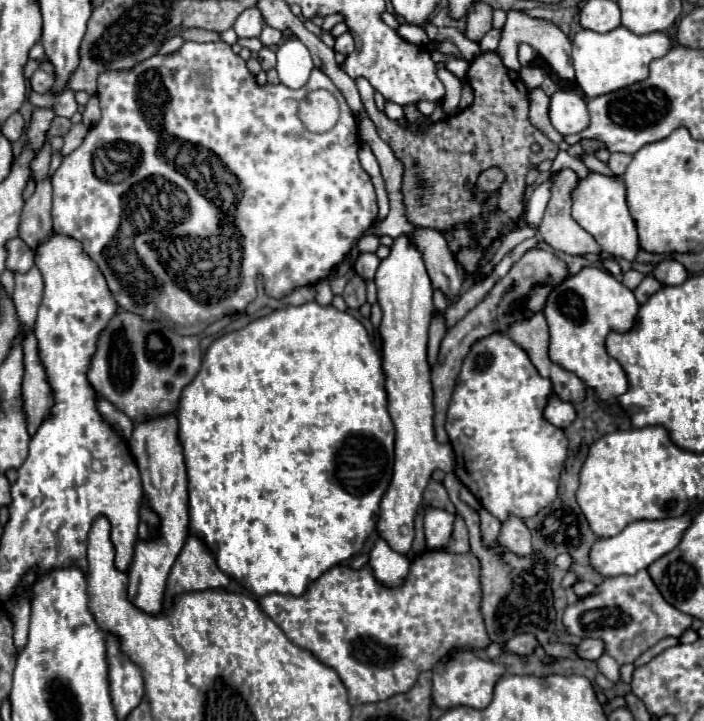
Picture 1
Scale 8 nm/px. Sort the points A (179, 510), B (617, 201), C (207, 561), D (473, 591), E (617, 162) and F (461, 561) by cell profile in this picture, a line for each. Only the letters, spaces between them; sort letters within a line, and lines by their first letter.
A
B
C
D F
E

